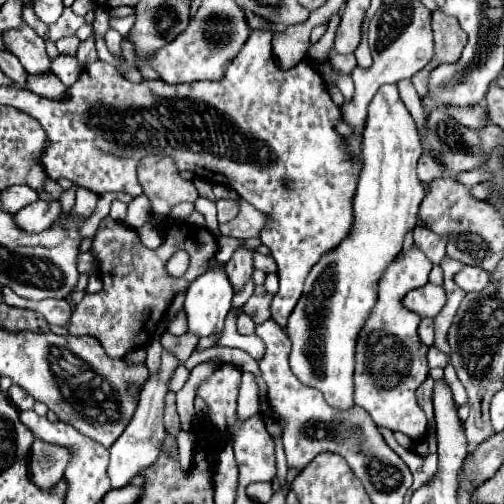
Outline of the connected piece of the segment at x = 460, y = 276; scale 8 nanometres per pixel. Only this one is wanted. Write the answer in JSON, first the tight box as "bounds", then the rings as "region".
{"bounds":[453,265,489,293],"region":[[[465,265],[453,279],[465,293],[471,293],[471,291],[481,291],[487,287],[489,273],[481,271],[479,267],[467,267]]]}

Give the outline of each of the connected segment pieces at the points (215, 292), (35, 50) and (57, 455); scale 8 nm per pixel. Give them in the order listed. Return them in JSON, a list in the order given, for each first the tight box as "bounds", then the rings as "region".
[{"bounds":[185,269,233,337],"region":[[[211,269],[197,277],[189,285],[185,297],[189,333],[199,337],[221,333],[223,321],[231,309],[233,293],[225,269]]]},{"bounds":[5,25,51,75],"region":[[[25,25],[19,31],[7,31],[5,43],[13,55],[19,57],[21,65],[29,75],[49,75],[51,71],[51,59],[45,53],[45,41],[29,27]]]},{"bounds":[29,439,69,489],"region":[[[41,439],[33,441],[29,455],[29,469],[35,485],[43,489],[55,486],[63,477],[68,462],[69,451],[65,447],[43,443]]]}]

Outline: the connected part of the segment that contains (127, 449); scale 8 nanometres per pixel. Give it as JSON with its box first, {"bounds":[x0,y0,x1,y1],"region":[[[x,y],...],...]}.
{"bounds":[109,349,179,489],"region":[[[163,349],[161,353],[161,367],[159,371],[145,383],[143,391],[141,391],[141,399],[139,399],[139,407],[131,419],[131,423],[127,425],[127,429],[123,431],[123,435],[113,443],[111,451],[111,461],[109,461],[109,479],[111,479],[111,489],[121,489],[125,485],[131,483],[131,479],[135,479],[137,475],[141,475],[143,469],[151,467],[159,453],[161,453],[161,443],[165,441],[165,423],[163,423],[163,411],[165,411],[165,395],[169,393],[169,379],[173,377],[175,369],[177,369],[179,361],[177,357]]]}

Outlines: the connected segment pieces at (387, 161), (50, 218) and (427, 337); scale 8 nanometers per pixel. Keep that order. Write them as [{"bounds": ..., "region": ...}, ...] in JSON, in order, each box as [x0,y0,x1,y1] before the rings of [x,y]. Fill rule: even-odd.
[{"bounds":[287,85,423,411],"region":[[[385,85],[377,91],[373,101],[369,103],[369,115],[365,121],[363,141],[361,141],[361,155],[363,155],[363,173],[359,179],[357,195],[355,195],[355,225],[345,243],[331,253],[327,253],[309,273],[305,281],[305,291],[293,309],[289,323],[287,323],[287,335],[293,343],[291,351],[291,371],[295,377],[309,387],[315,387],[323,393],[325,401],[339,411],[351,409],[353,403],[353,365],[355,365],[355,343],[361,327],[365,325],[365,319],[369,317],[373,303],[377,301],[377,283],[381,279],[381,273],[389,261],[395,259],[395,255],[403,247],[405,233],[417,225],[417,211],[421,205],[423,183],[417,179],[415,167],[417,159],[421,157],[421,143],[417,135],[417,127],[413,117],[409,115],[407,107],[403,105],[397,85]]]},{"bounds":[15,201,61,233],"region":[[[35,201],[27,207],[23,207],[23,211],[19,211],[15,215],[15,221],[27,233],[41,233],[41,231],[49,229],[59,215],[61,215],[59,201],[51,201],[51,203]]]},{"bounds":[419,317,435,345],"region":[[[425,317],[419,325],[419,337],[425,345],[433,345],[433,339],[435,339],[435,329],[433,329],[433,319]]]}]

